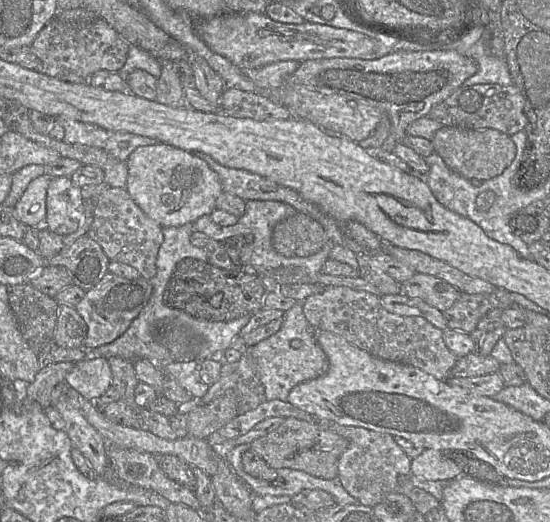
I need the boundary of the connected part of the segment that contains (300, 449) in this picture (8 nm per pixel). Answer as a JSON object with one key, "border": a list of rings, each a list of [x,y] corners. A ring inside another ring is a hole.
{"border":[[[288,417],[275,431],[250,443],[250,450],[275,470],[289,468],[330,480],[338,477],[338,461],[348,445],[344,437],[316,423]]]}

